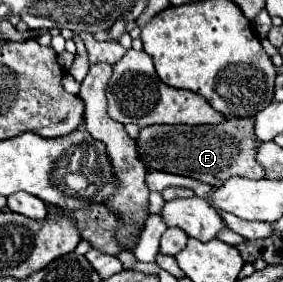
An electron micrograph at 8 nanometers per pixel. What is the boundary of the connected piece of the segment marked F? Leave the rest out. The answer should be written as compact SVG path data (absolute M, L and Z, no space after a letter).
M234 117L232 131L228 131L228 125L150 125L140 129L136 147L146 169L192 177L208 185L222 185L232 175L246 179L264 177L264 169L256 161L258 143L252 119Z

